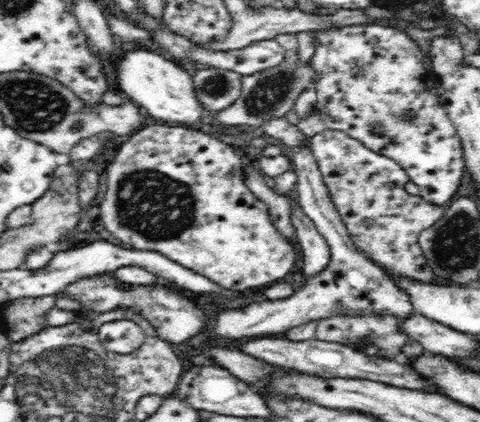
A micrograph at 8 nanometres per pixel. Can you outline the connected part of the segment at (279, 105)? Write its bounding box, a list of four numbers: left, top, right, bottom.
[206,33,317,129]

